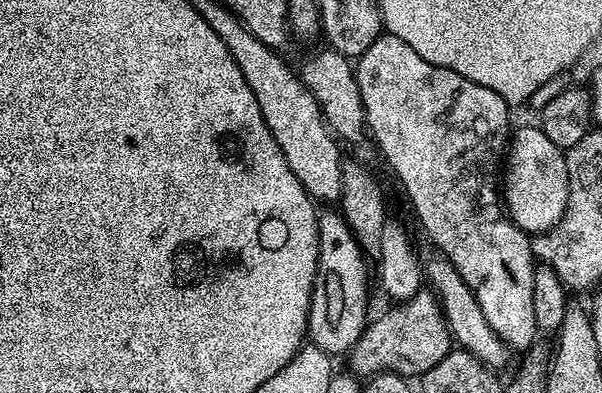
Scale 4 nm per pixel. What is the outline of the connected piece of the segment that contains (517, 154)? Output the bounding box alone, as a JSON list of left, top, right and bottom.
[503,125,569,233]

